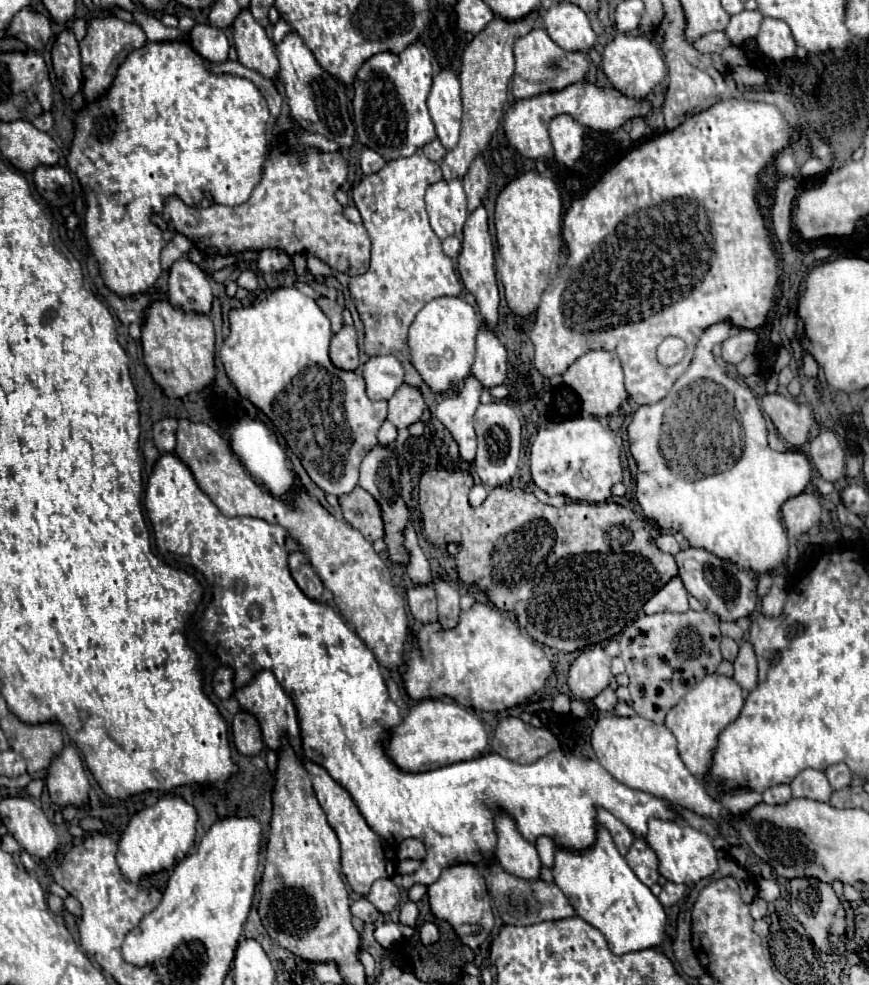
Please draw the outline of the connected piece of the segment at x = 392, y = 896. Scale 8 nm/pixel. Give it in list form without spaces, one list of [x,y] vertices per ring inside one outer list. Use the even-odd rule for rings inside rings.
[[[378,879],[366,899],[380,911],[380,913],[390,913],[398,901],[400,901],[400,889],[390,881],[390,879]]]

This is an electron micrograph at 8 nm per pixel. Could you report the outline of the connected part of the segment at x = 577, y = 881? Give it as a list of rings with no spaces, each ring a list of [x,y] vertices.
[[[596,825],[596,841],[588,849],[578,851],[556,845],[552,875],[570,905],[574,905],[576,915],[606,937],[612,953],[622,955],[662,943],[666,915],[658,897],[638,881],[602,825]]]

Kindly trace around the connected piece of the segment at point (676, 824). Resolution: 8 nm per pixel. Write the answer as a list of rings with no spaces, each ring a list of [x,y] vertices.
[[[650,819],[648,821],[648,833],[646,843],[654,849],[660,861],[660,875],[664,875],[672,883],[698,883],[704,877],[710,877],[716,869],[716,851],[712,847],[712,841],[702,831],[690,827],[682,819]]]

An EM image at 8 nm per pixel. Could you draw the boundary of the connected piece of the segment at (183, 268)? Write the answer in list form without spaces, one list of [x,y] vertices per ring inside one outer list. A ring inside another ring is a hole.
[[[182,255],[172,267],[170,267],[170,289],[168,299],[174,307],[182,309],[184,313],[202,313],[208,315],[212,309],[212,287],[204,271],[188,261],[186,255]]]

